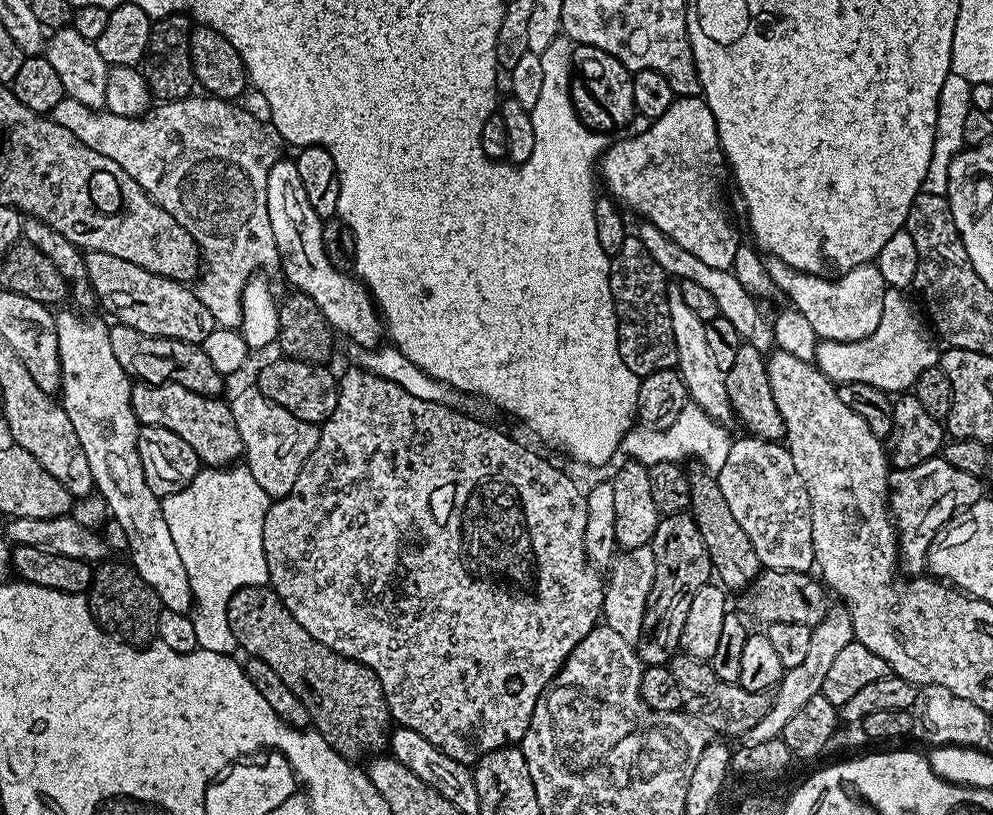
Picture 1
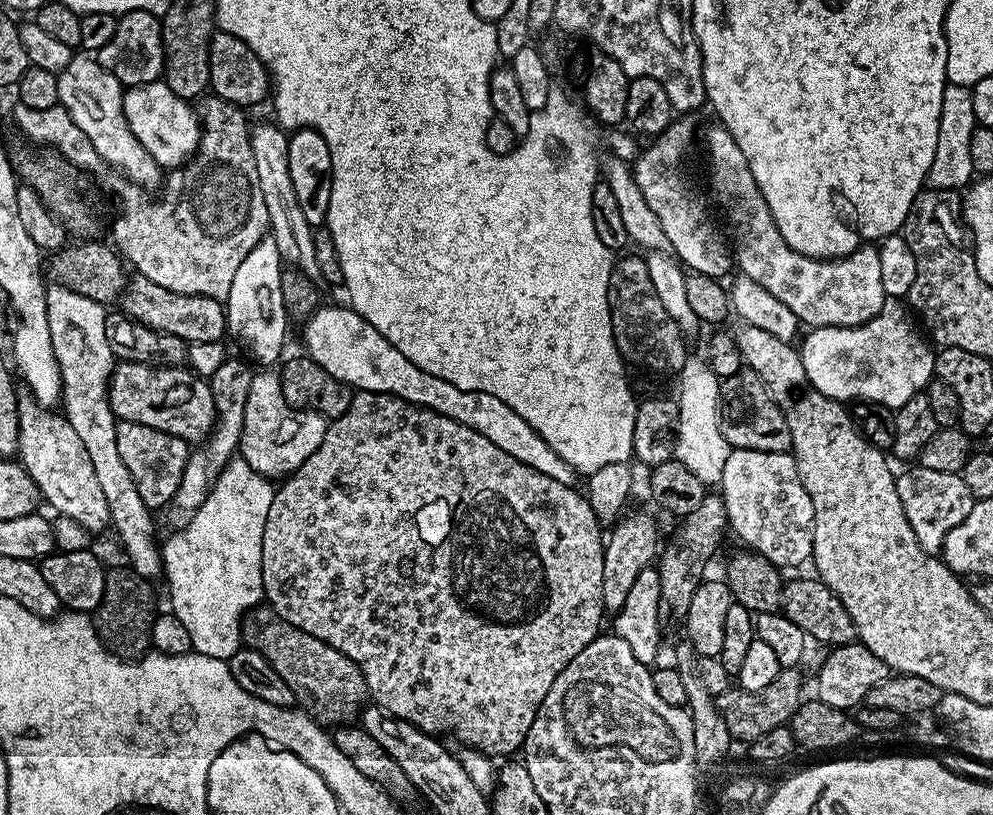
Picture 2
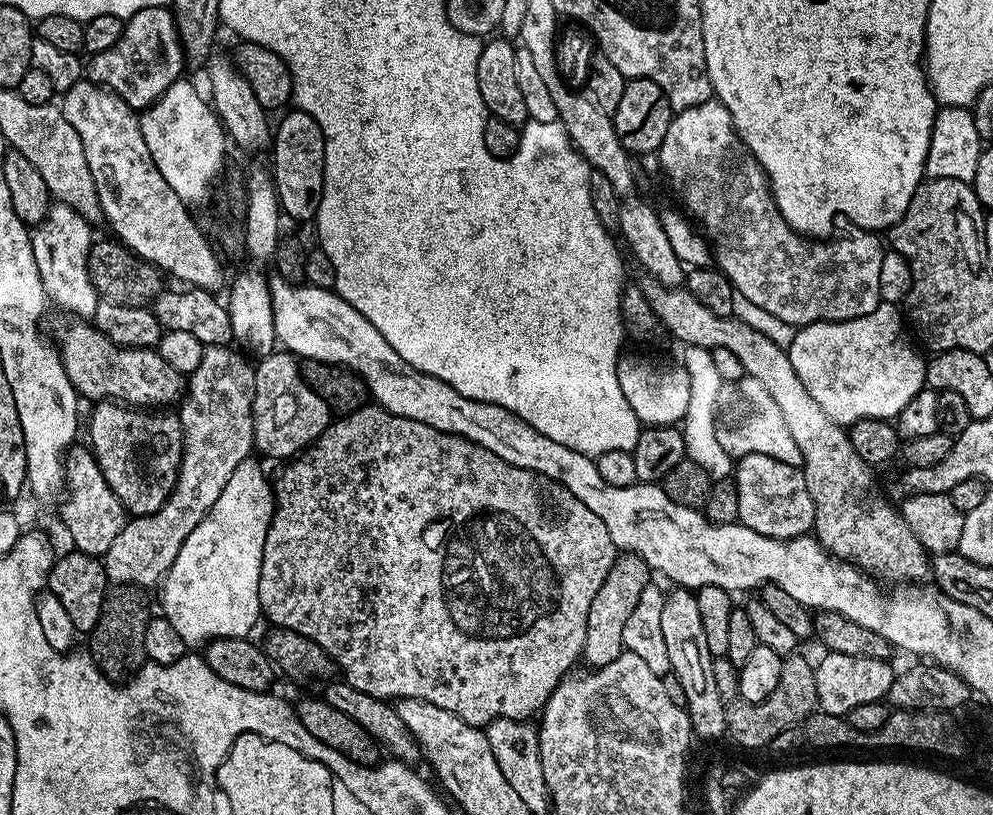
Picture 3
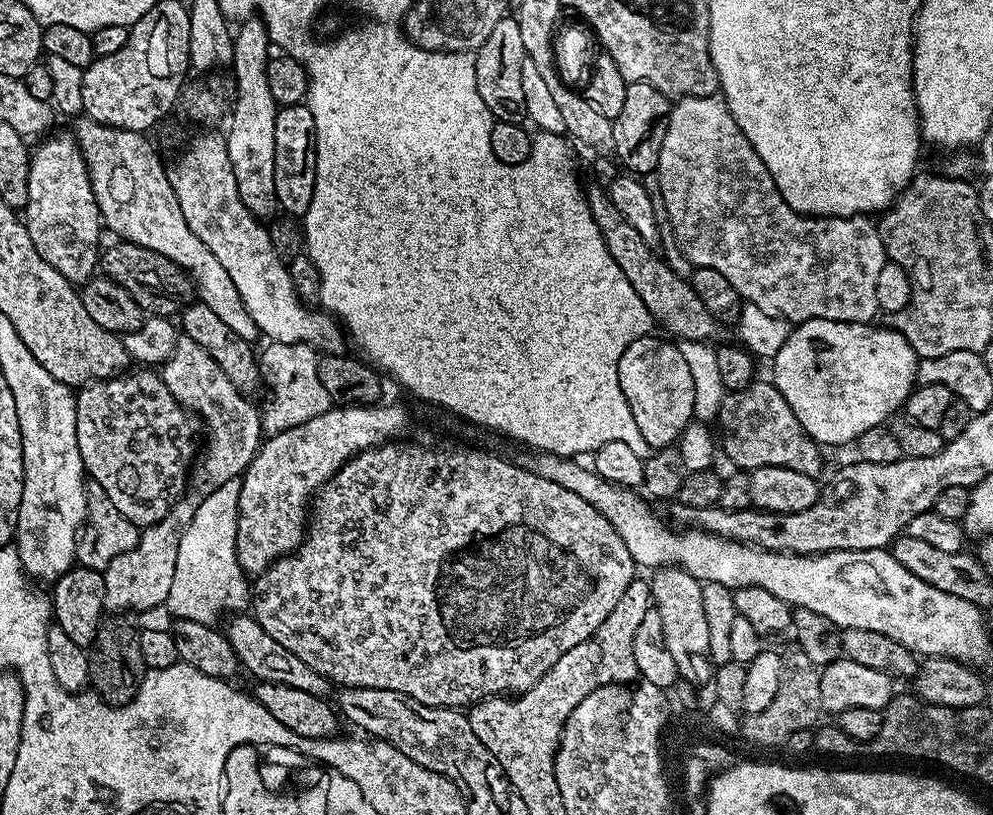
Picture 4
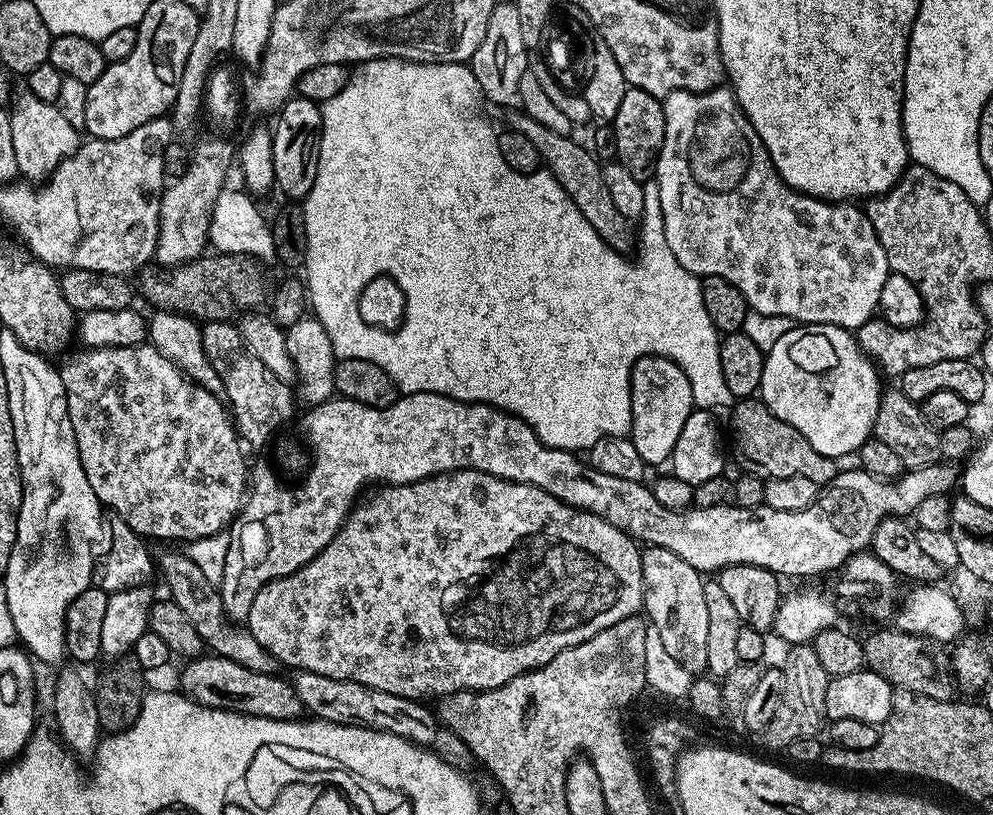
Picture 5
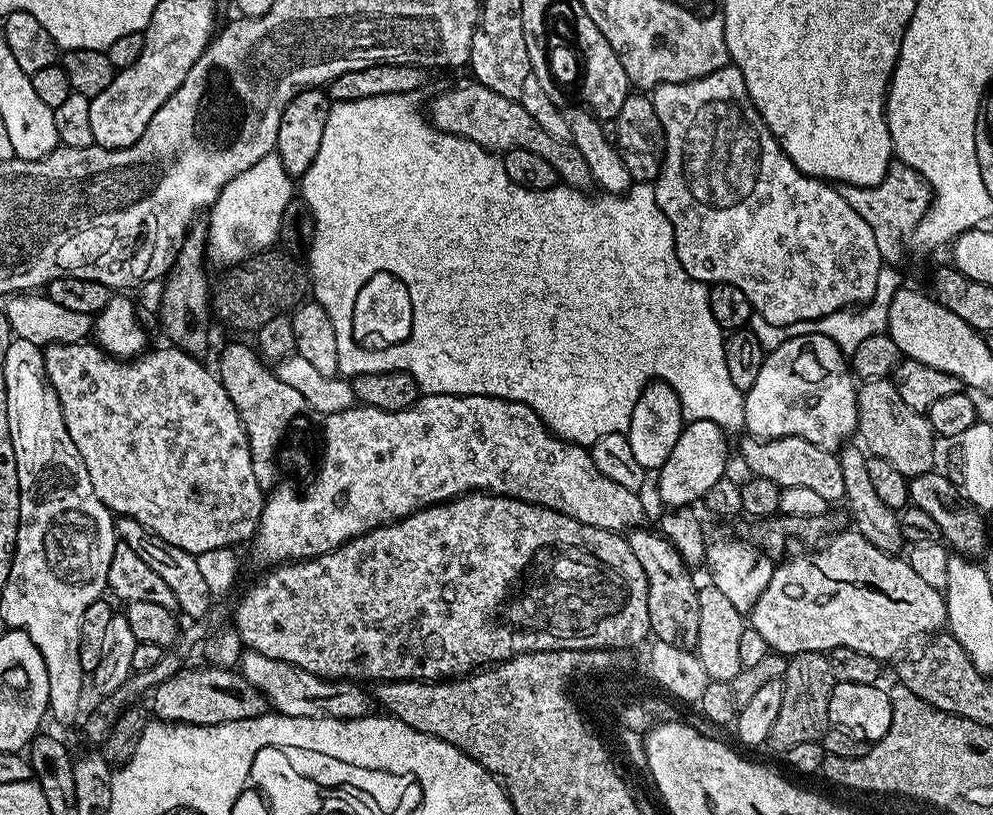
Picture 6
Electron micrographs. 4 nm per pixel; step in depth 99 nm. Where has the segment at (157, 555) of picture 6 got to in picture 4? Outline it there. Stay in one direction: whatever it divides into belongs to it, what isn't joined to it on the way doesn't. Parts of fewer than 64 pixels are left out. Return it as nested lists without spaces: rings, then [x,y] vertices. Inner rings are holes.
[[[250,614],[233,615],[228,626],[224,628],[225,636],[234,647],[235,656],[238,657],[241,667],[255,677],[259,683],[274,682],[276,685],[293,686],[296,690],[303,690],[315,697],[327,699],[332,690],[332,683],[324,676],[318,674],[306,662],[295,657],[290,650],[279,645],[270,634],[262,630],[261,624]]]

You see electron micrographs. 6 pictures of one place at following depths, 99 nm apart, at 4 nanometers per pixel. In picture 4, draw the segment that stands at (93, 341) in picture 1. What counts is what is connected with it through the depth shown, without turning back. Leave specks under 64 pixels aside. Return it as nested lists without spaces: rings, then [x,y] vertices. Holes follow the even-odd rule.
[[[75,135],[51,136],[41,139],[37,143],[41,144],[31,149],[30,194],[28,206],[22,212],[22,219],[28,225],[30,242],[34,242],[34,250],[38,250],[38,254],[42,254],[42,258],[46,258],[46,262],[50,262],[50,266],[54,266],[54,270],[62,274],[62,278],[66,278],[71,284],[83,286],[97,275],[98,265],[102,260],[100,211],[92,193],[88,167],[84,165],[84,155],[80,153]]]

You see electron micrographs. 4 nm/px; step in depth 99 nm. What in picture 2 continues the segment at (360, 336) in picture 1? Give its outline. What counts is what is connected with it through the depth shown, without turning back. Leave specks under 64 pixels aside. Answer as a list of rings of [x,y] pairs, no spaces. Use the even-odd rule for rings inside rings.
[[[275,123],[256,124],[250,128],[250,146],[254,150],[254,166],[258,170],[258,182],[262,186],[262,198],[266,202],[270,235],[276,240],[281,261],[293,268],[301,268],[307,276],[319,277],[320,271],[314,258],[312,241],[313,225],[302,218],[294,198],[294,186],[290,186],[290,168],[286,162],[289,133]]]

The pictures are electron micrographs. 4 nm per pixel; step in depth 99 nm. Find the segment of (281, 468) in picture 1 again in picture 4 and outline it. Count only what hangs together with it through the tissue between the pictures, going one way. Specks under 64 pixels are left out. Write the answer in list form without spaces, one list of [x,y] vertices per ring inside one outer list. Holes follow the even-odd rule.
[[[268,342],[265,345],[264,353],[259,353],[258,363],[263,387],[268,387],[268,405],[263,405],[260,426],[268,436],[302,426],[302,422],[310,422],[310,418],[318,418],[318,414],[326,414],[326,410],[333,408],[330,394],[326,394],[318,379],[320,356],[317,349],[310,344]]]

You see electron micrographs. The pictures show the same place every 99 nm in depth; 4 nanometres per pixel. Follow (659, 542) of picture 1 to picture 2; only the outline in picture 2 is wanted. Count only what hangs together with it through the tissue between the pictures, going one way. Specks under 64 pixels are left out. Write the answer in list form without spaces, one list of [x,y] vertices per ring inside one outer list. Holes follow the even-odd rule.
[[[708,494],[704,498],[702,502],[699,503],[697,507],[690,513],[686,514],[680,521],[680,529],[676,532],[676,541],[673,542],[672,545],[669,546],[668,549],[663,549],[662,555],[658,560],[658,571],[660,573],[660,605],[658,606],[658,614],[660,615],[661,621],[668,622],[668,619],[671,616],[677,616],[677,618],[683,618],[688,614],[688,607],[690,606],[690,598],[694,598],[694,590],[701,584],[702,577],[705,575],[704,567],[708,564],[708,559],[711,558],[712,555],[716,552],[716,547],[720,544],[720,539],[723,538],[724,532],[726,533],[726,529],[728,528],[728,515],[726,514],[726,506],[724,505],[724,500],[718,494]]]

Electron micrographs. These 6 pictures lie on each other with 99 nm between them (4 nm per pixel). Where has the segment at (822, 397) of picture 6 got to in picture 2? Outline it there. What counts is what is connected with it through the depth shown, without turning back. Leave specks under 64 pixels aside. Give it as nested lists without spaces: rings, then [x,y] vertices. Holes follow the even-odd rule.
[[[888,298],[877,316],[851,331],[838,326],[811,329],[804,345],[799,345],[798,348],[802,366],[806,366],[806,378],[831,400],[881,404],[893,410],[901,408],[903,404],[910,402],[910,398],[921,395],[936,375],[936,352],[933,345],[923,335],[920,337],[916,333],[917,325],[914,320],[912,325],[911,319],[913,317],[903,299]]]

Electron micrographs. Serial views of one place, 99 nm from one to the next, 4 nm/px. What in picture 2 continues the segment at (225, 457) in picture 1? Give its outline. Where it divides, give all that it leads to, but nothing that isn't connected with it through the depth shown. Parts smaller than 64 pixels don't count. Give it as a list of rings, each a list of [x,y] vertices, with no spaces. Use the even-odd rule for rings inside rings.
[[[121,360],[108,379],[108,401],[117,421],[162,430],[189,442],[203,441],[216,423],[212,385],[184,366],[157,366]]]

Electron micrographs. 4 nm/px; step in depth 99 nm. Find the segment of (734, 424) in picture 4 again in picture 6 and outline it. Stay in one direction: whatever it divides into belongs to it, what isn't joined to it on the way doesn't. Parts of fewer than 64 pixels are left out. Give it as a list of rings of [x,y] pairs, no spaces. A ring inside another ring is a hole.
[[[784,436],[780,440],[762,440],[744,438],[738,448],[738,454],[750,466],[752,475],[770,478],[779,488],[803,486],[814,490],[830,502],[844,500],[844,483],[840,457],[831,448],[823,448],[814,442],[806,442],[801,436]]]

